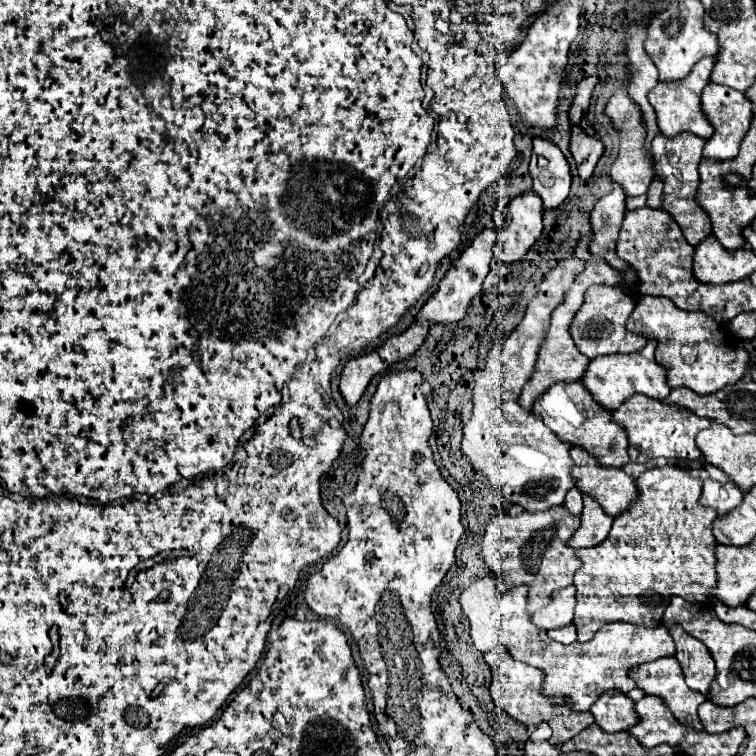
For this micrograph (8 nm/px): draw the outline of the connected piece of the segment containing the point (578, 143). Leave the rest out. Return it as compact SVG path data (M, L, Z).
M580 127L570 129L570 153L582 179L588 179L592 175L602 151L604 147L596 137L588 137Z

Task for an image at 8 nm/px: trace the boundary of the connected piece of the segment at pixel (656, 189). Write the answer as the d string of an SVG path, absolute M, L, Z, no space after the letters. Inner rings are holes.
M654 175L652 179L652 185L648 187L648 193L646 193L646 207L650 209L662 209L662 181L658 175Z

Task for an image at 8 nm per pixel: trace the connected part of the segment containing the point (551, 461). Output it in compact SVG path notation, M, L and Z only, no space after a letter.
M566 257L538 287L536 297L530 301L524 319L508 335L498 355L490 355L484 369L474 373L474 411L464 425L464 439L460 451L468 461L488 477L490 485L510 503L520 505L524 511L544 511L564 503L566 493L574 487L570 477L572 459L570 445L562 443L532 411L518 405L520 391L534 371L538 349L544 339L544 331L550 325L552 311L564 301L566 291L584 271L584 259Z

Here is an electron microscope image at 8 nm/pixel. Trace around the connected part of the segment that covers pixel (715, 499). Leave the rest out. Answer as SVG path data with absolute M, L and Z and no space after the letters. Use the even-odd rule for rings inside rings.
M704 479L702 487L702 505L712 505L720 515L728 513L730 509L738 507L742 503L742 491L730 481L730 483L718 483L714 479Z

